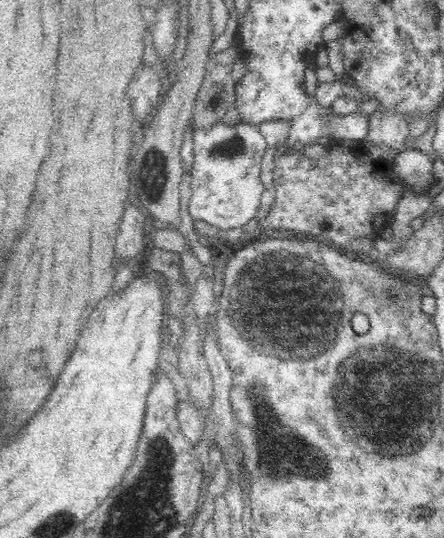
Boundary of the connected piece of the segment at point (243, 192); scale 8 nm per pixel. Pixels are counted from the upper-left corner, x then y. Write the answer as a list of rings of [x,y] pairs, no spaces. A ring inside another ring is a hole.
[[[218,121],[210,129],[193,131],[194,163],[191,170],[191,198],[189,200],[189,213],[192,219],[206,221],[221,230],[242,228],[260,207],[260,195],[265,187],[261,180],[260,163],[262,163],[268,144],[261,134],[258,125],[251,123],[237,123],[232,126]]]

